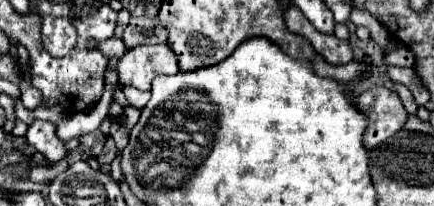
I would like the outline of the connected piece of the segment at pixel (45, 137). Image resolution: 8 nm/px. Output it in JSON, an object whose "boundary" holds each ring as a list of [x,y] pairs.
{"boundary":[[[35,119],[27,129],[27,141],[33,143],[33,147],[43,153],[47,159],[63,159],[67,155],[65,145],[55,135],[55,125],[47,121]]]}

